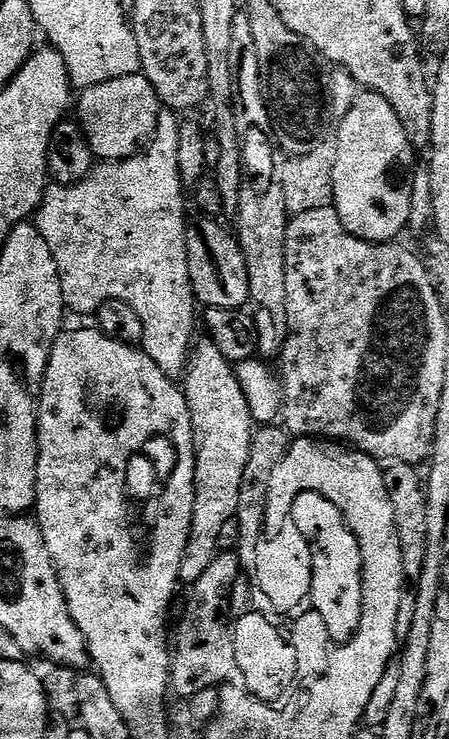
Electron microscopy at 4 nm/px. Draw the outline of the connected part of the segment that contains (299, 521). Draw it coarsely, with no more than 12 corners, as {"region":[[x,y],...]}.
{"region":[[299,492],[324,620],[362,614],[362,550],[338,506]]}

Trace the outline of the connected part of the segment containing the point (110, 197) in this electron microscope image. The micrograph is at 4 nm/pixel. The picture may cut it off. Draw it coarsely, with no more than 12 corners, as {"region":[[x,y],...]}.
{"region":[[180,120],[45,188],[69,313],[121,300],[179,377],[198,301]]}

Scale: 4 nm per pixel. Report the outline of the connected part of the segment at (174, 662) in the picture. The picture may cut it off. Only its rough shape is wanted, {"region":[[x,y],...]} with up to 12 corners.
{"region":[[221,551],[190,586],[170,656],[183,698],[236,672],[228,624],[240,560]]}

